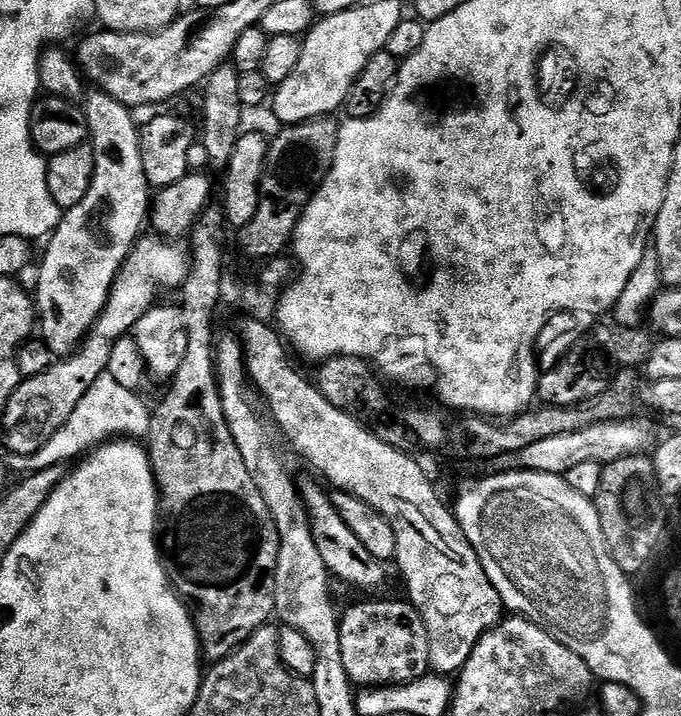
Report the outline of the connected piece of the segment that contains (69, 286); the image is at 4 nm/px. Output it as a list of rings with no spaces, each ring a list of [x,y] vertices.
[[[101,90],[89,91],[86,96],[87,102],[88,128],[92,131],[90,148],[96,156],[93,184],[83,203],[63,213],[60,224],[50,237],[52,245],[48,248],[48,261],[44,264],[44,273],[39,277],[38,284],[64,286],[66,300],[82,302],[82,306],[100,304],[105,308],[116,275],[119,274],[132,248],[140,240],[148,216],[150,220],[150,196],[148,198],[150,185],[145,168],[145,157],[140,149],[141,129],[132,121],[133,113],[129,107],[120,104],[114,97]]]

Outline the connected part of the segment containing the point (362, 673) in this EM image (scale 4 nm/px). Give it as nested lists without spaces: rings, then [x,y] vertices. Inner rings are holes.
[[[408,602],[403,604],[364,604],[361,608],[352,608],[343,613],[340,622],[341,656],[345,664],[346,674],[353,685],[385,686],[411,684],[413,681],[429,675],[431,662],[431,640],[427,626],[419,613]]]

